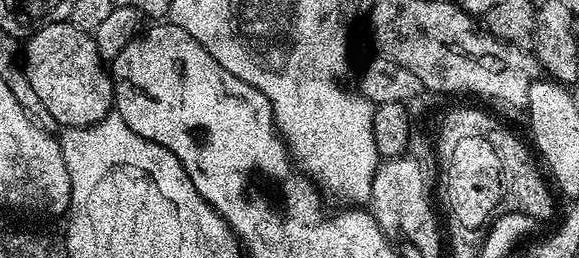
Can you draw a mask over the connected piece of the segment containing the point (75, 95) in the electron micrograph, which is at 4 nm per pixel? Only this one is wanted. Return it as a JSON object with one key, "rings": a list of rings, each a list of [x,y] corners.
{"rings":[[[70,21],[52,23],[30,35],[23,47],[23,66],[27,81],[31,81],[39,101],[47,109],[52,122],[61,123],[62,128],[90,127],[114,110],[113,85],[110,72],[97,51],[96,41],[90,32],[77,28]]]}

